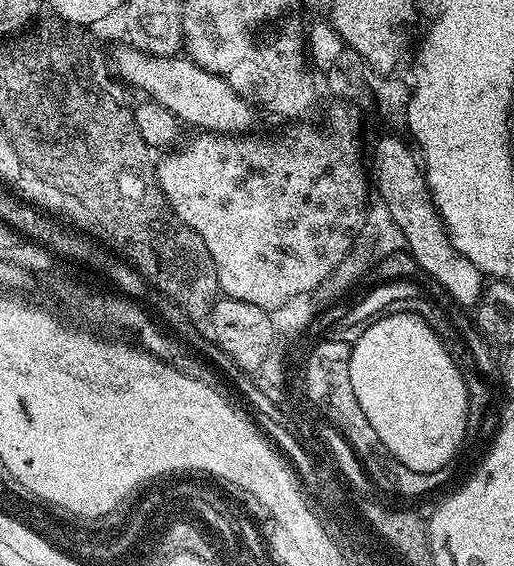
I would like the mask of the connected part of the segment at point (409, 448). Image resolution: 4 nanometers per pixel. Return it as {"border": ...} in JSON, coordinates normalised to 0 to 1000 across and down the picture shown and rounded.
{"border":[[[802,553],[747,555],[743,562],[710,580],[700,597],[693,601],[683,615],[683,634],[679,636],[679,671],[687,671],[687,694],[695,698],[695,708],[702,712],[702,723],[710,726],[710,735],[718,749],[741,770],[741,784],[757,792],[757,799],[788,829],[802,829],[811,836],[839,836],[844,830],[872,822],[879,814],[877,807],[893,795],[893,786],[903,784],[907,776],[907,735],[909,735],[909,686],[899,657],[881,643],[872,622],[862,613],[862,602],[852,597],[842,580],[821,562],[819,557]]]}

